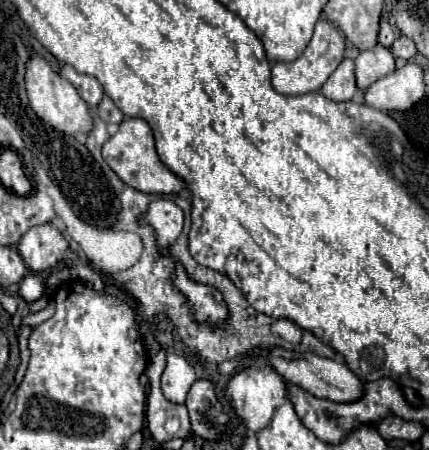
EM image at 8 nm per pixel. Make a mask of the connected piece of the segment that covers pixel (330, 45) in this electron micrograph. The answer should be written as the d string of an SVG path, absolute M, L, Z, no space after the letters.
M320 20L314 28L314 36L302 56L298 56L294 62L276 62L272 66L272 86L280 94L308 94L318 92L322 84L330 78L330 74L338 68L338 64L344 60L344 36L342 32L328 20Z

